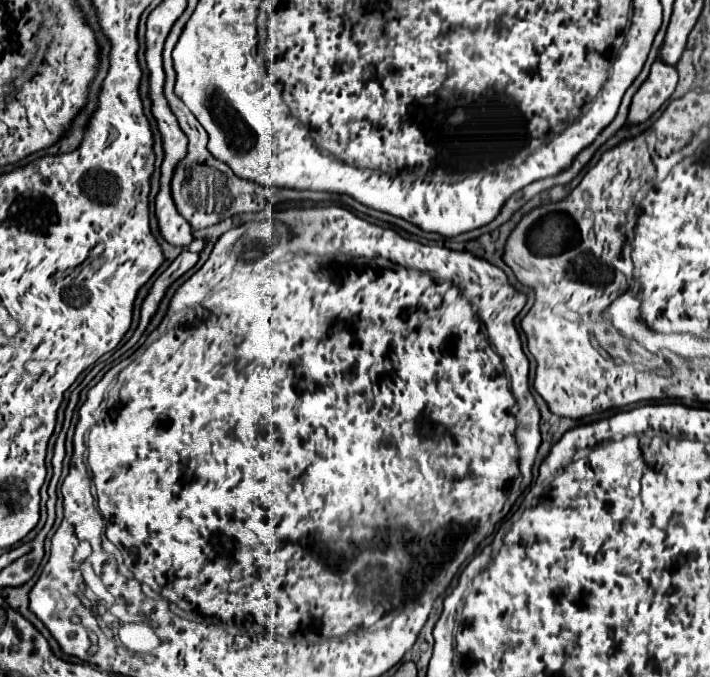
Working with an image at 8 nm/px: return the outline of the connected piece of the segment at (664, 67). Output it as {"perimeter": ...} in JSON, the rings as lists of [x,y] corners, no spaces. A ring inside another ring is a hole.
{"perimeter":[[[656,60],[652,64],[650,76],[644,80],[644,84],[632,98],[628,122],[638,124],[648,120],[672,96],[676,82],[678,82],[676,68],[670,68],[670,64],[662,64],[662,60]]]}

